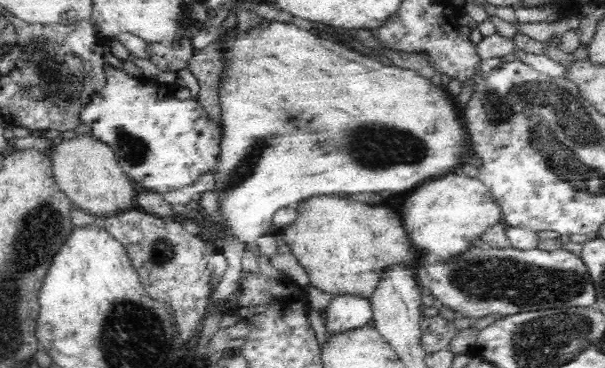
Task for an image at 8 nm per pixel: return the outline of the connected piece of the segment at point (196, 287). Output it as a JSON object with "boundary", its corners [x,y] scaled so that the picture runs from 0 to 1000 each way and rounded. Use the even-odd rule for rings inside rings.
{"boundary":[[[231,565],[192,573],[185,587],[174,590],[170,614],[212,677],[218,720],[230,739],[243,799],[256,815],[281,826],[288,842],[284,870],[306,935],[327,913],[355,783],[345,774],[342,731],[345,701],[359,682],[354,666],[331,639],[311,633],[283,590],[248,582]]]}

